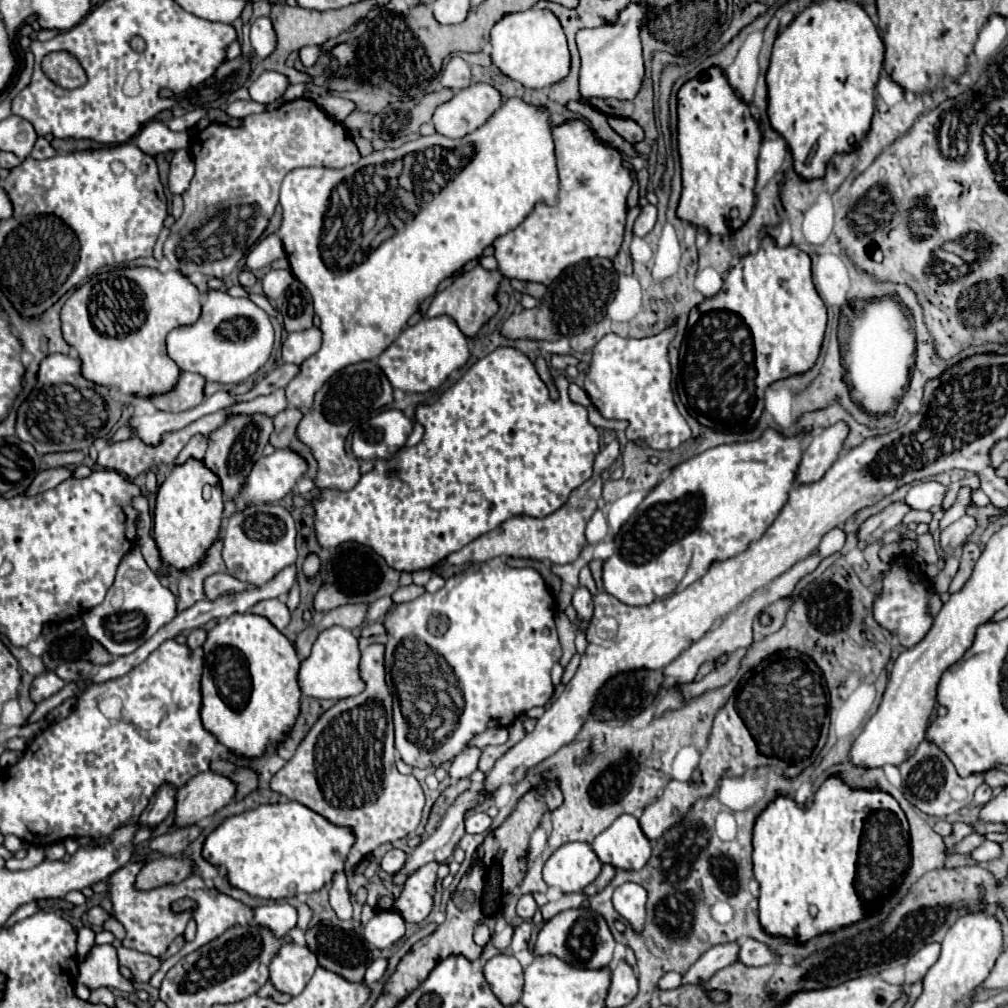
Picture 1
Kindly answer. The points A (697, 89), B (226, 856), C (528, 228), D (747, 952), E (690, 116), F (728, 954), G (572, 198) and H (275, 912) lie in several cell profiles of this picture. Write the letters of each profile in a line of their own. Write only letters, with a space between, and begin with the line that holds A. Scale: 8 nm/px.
A E
B
C G
D
F
H

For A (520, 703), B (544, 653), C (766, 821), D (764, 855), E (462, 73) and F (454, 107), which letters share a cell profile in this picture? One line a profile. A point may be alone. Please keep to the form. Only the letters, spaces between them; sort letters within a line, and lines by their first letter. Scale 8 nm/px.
A B
C D
E
F

